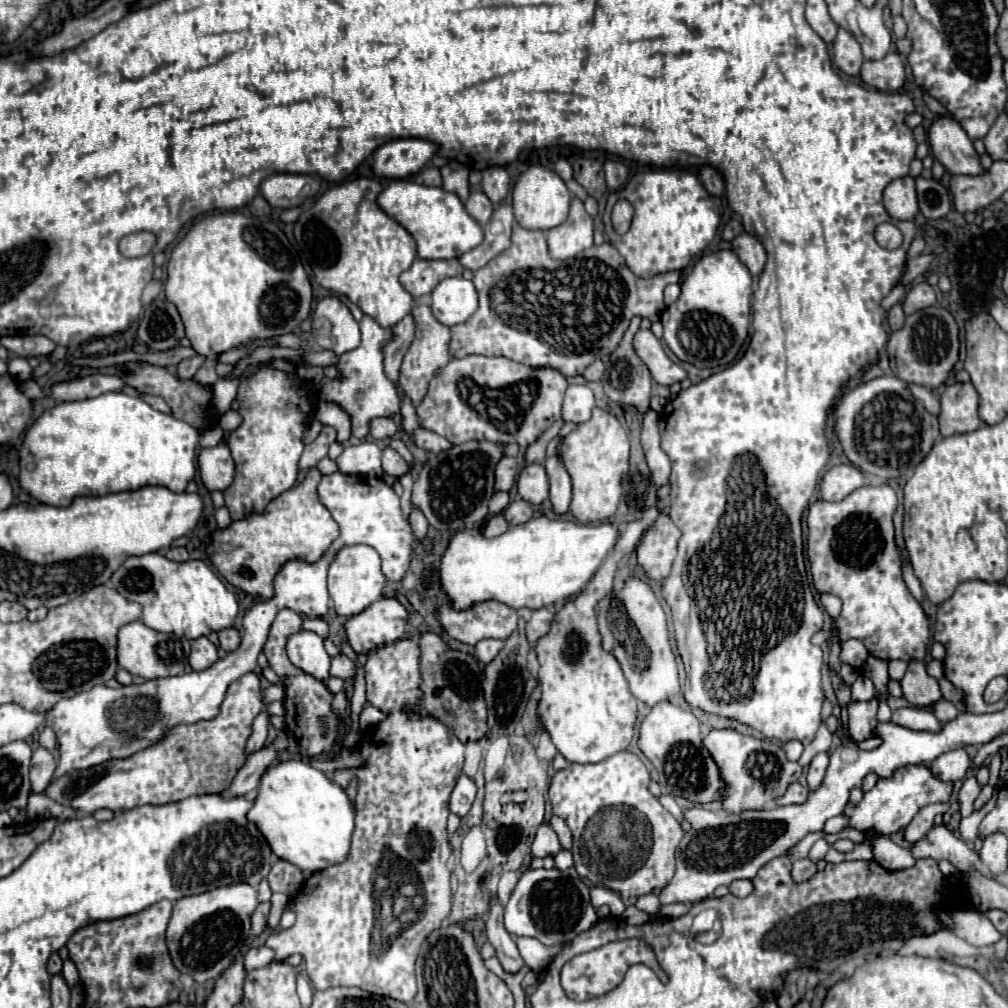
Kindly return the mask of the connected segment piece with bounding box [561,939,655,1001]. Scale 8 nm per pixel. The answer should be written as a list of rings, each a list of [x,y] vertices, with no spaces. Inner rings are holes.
[[[623,939],[623,941],[607,943],[595,951],[573,957],[563,965],[561,969],[563,991],[575,1001],[585,1001],[585,997],[593,999],[597,995],[615,989],[623,981],[625,971],[635,963],[647,963],[647,967],[655,967],[655,953],[651,951],[651,947],[647,947],[647,943],[643,943],[641,939]]]

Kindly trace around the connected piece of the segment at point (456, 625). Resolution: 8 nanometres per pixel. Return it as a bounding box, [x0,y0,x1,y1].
[435,593,519,645]

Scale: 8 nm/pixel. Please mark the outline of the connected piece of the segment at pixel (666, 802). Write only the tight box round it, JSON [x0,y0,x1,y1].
[659,795,689,831]

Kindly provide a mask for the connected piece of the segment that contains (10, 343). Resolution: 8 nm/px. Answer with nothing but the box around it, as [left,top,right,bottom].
[1,335,57,369]

